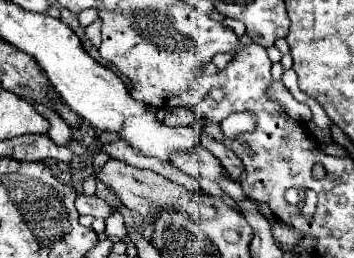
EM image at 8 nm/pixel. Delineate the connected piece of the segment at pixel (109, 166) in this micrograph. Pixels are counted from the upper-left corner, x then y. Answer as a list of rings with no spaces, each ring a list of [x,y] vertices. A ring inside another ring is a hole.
[[[108,159],[108,161],[100,167],[100,171],[96,173],[96,177],[98,177],[108,189],[112,189],[112,191],[118,195],[118,199],[120,199],[130,211],[134,211],[134,213],[138,213],[138,215],[142,215],[142,217],[154,215],[156,209],[166,207],[166,205],[172,205],[172,207],[178,207],[178,209],[190,213],[192,221],[204,221],[206,217],[214,217],[214,209],[212,209],[212,205],[208,205],[208,197],[206,197],[204,193],[200,193],[200,191],[198,191],[198,193],[190,193],[190,191],[186,191],[184,187],[180,187],[180,185],[168,181],[166,177],[162,177],[162,175],[150,171],[150,169],[138,169],[138,167],[132,167],[132,165],[124,163],[124,161]]]

